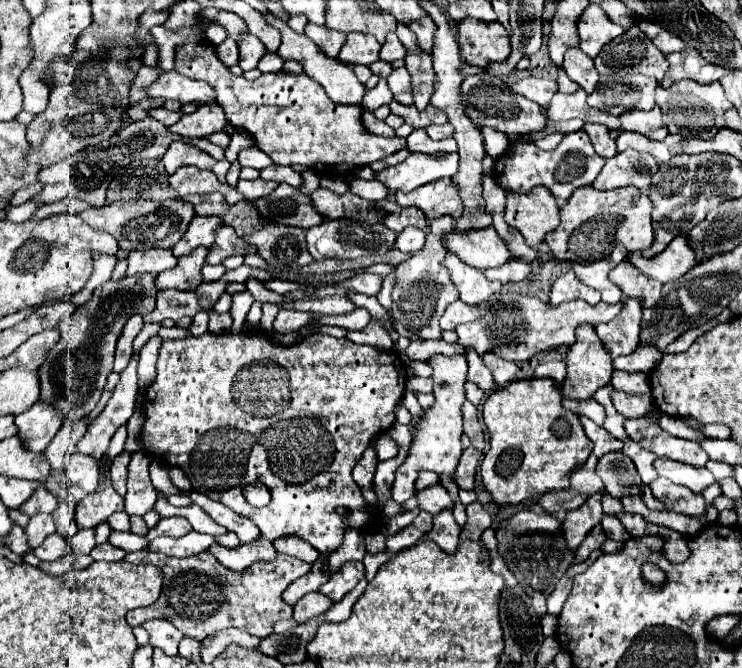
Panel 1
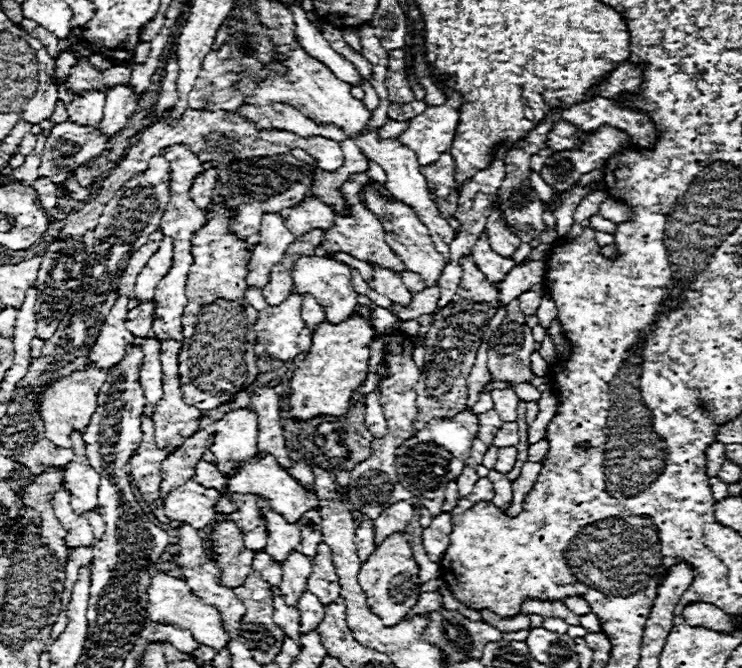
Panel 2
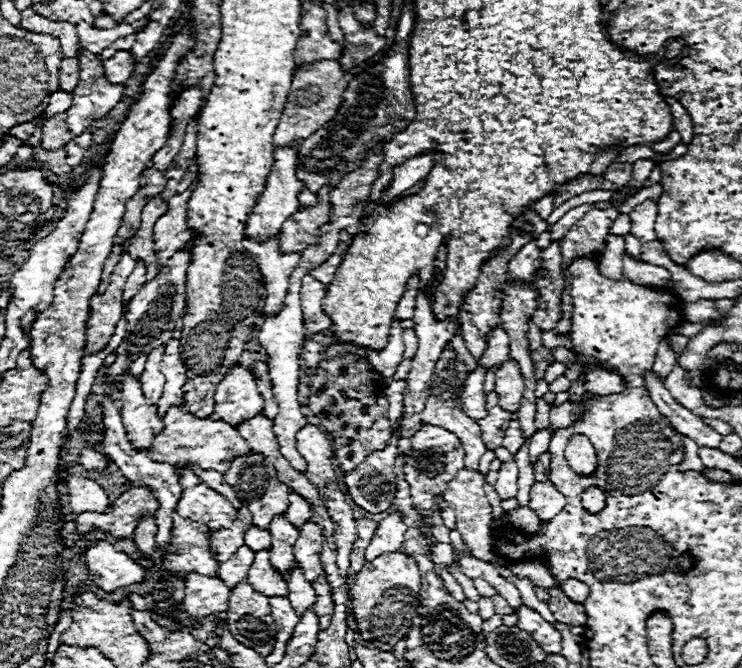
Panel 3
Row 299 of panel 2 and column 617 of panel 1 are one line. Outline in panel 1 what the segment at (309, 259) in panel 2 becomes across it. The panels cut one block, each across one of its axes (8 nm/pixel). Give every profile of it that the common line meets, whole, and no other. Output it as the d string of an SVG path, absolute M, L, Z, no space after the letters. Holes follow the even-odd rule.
M624 298L622 300L620 314L610 320L608 324L598 324L596 332L602 340L604 348L610 352L612 358L618 358L622 354L632 354L638 346L640 336L640 320L642 320L642 308L638 298Z

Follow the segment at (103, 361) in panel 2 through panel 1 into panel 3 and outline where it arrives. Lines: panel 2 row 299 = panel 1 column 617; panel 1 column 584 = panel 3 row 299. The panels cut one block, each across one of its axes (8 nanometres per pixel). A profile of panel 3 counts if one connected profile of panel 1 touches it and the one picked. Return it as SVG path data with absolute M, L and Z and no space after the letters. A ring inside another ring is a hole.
M122 254L122 260L110 276L104 296L92 298L86 324L86 354L96 354L110 342L116 324L122 318L122 292L134 266L136 262L128 254Z

